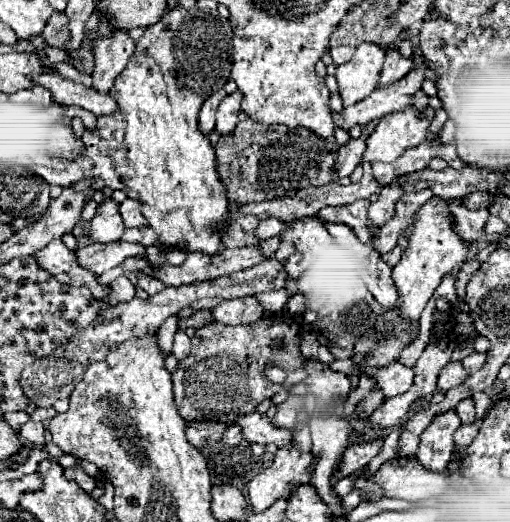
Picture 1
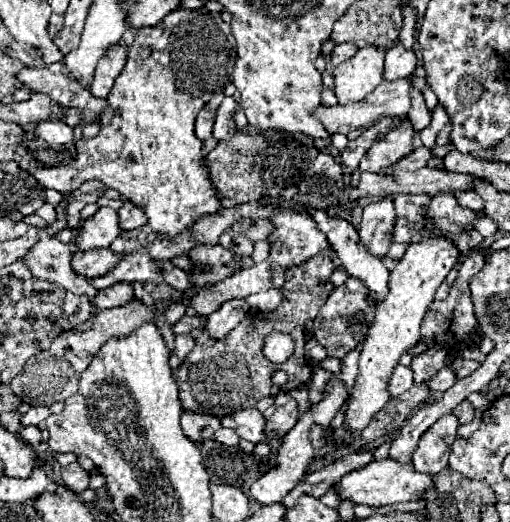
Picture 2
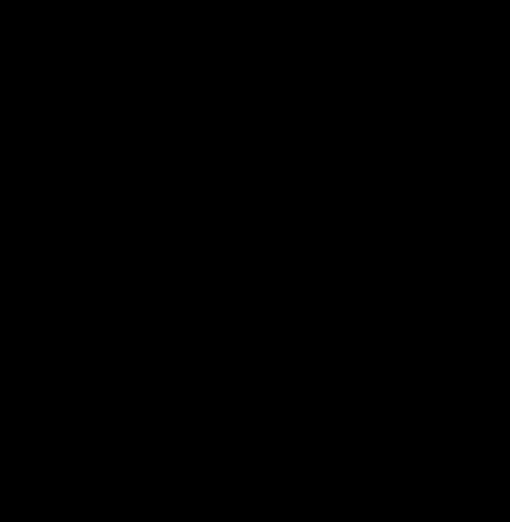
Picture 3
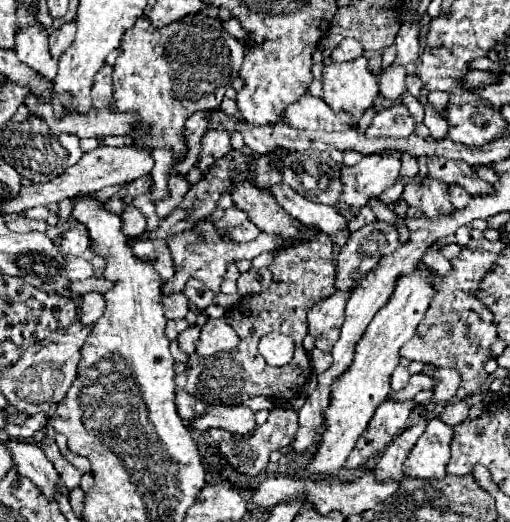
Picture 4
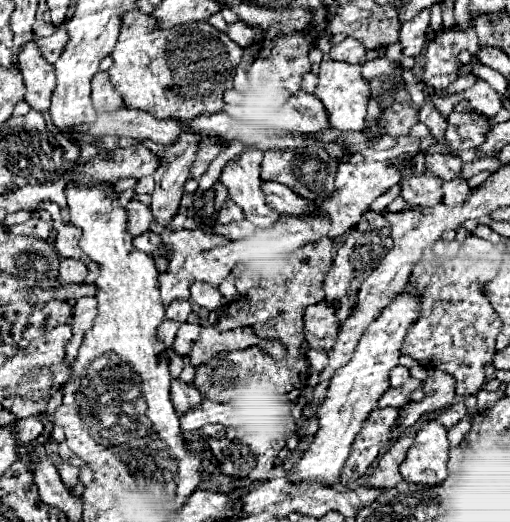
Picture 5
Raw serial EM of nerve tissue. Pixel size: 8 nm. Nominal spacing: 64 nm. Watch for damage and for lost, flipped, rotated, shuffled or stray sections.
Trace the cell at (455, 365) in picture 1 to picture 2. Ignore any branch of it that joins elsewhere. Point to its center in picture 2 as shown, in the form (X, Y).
(443, 381)

